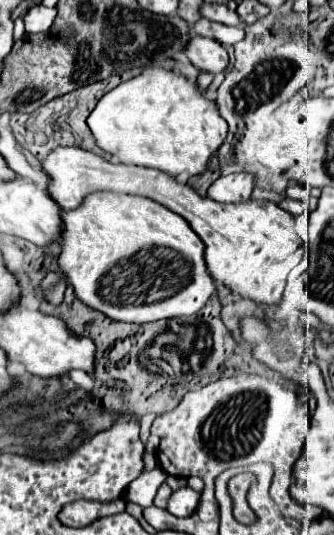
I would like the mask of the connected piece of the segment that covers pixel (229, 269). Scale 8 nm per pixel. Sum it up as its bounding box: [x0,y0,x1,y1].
[42,148,306,304]

